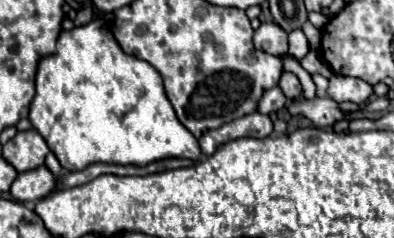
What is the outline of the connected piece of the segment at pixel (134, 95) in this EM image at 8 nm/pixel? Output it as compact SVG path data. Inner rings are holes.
M98 19L88 25L74 27L72 31L62 31L58 39L58 53L40 61L36 73L36 97L28 119L42 135L48 149L56 155L60 165L68 171L82 171L92 163L144 167L152 161L170 157L196 161L202 155L196 137L178 121L164 91L160 73L148 61L124 53L112 33Z

